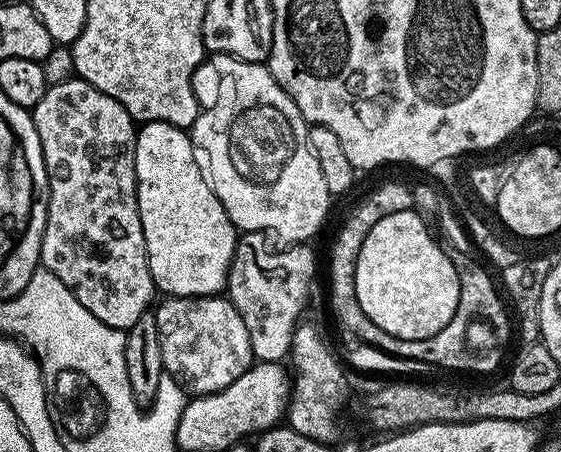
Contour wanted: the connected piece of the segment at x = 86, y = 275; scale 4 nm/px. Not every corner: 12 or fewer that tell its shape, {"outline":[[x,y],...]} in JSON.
{"outline":[[78,76],[33,107],[42,269],[101,324],[152,309],[137,123]]}

